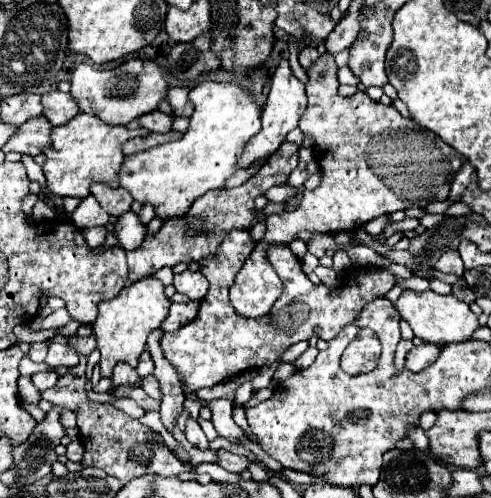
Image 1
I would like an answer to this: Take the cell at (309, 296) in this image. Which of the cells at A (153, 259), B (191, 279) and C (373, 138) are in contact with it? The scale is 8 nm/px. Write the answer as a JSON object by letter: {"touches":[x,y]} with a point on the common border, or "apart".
{"A":{"touches":[222,241]},"B":{"touches":[208,285]},"C":{"touches":[275,272]}}

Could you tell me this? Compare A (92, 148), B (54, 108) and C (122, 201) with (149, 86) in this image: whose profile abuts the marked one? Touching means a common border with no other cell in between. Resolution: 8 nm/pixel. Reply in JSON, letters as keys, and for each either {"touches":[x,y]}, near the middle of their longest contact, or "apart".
{"A":{"touches":[101,119]},"B":{"touches":[76,101]},"C":"apart"}

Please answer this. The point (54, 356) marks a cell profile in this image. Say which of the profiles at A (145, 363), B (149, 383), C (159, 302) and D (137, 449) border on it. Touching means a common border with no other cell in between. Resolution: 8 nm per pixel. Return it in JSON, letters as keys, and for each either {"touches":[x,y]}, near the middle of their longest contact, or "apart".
{"A":"apart","B":"apart","C":"apart","D":{"touches":[76,364]}}

